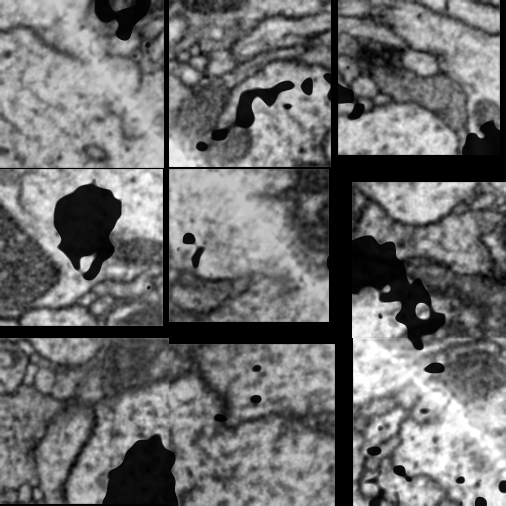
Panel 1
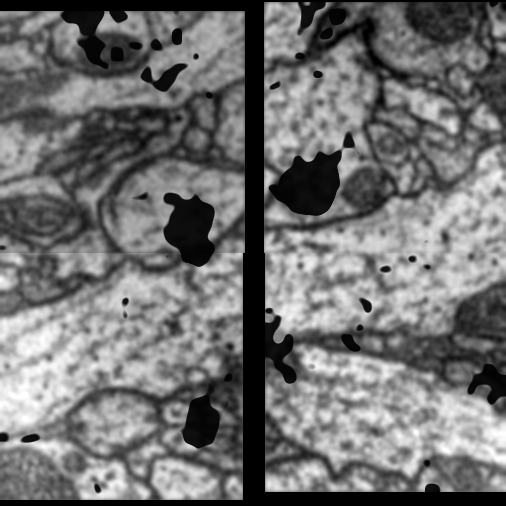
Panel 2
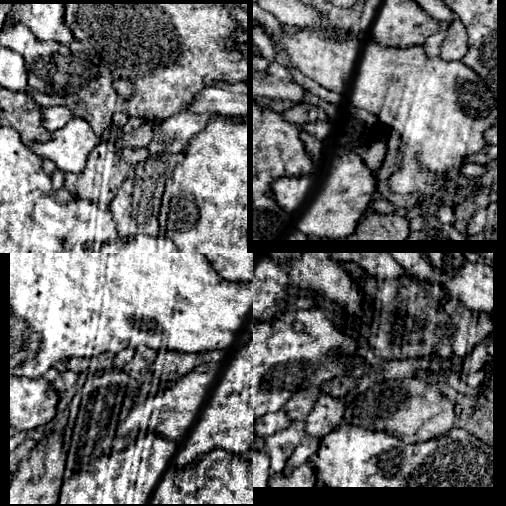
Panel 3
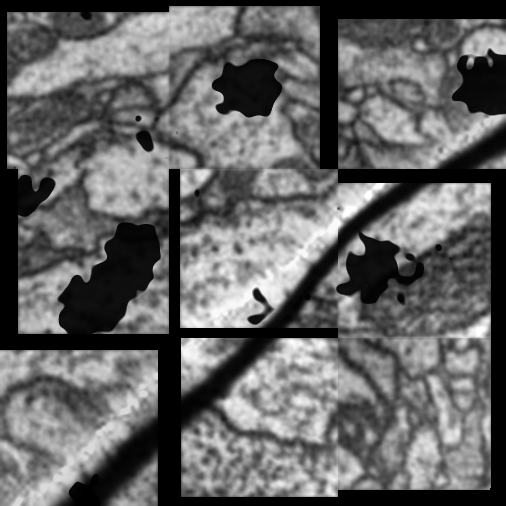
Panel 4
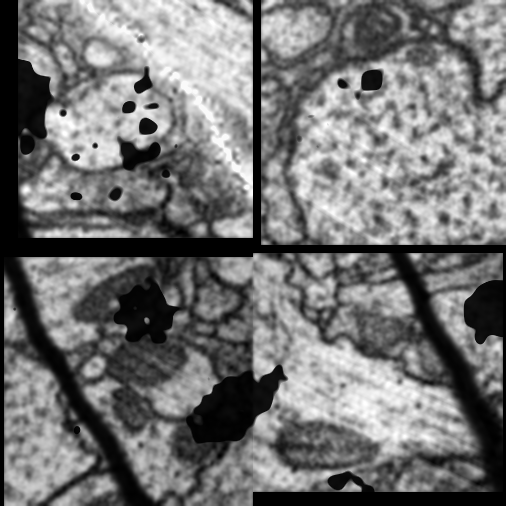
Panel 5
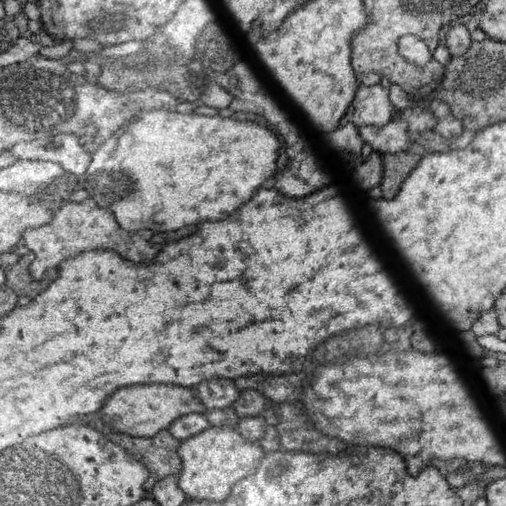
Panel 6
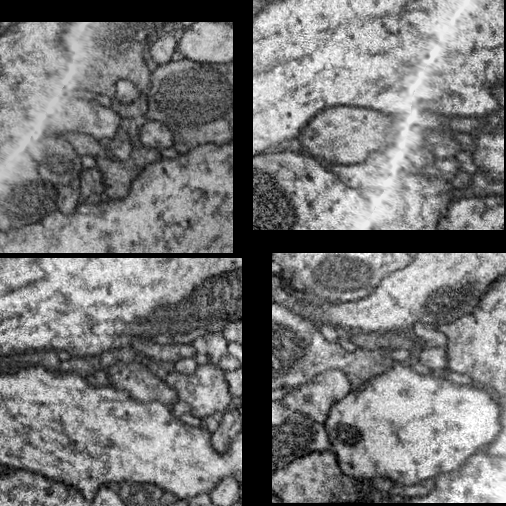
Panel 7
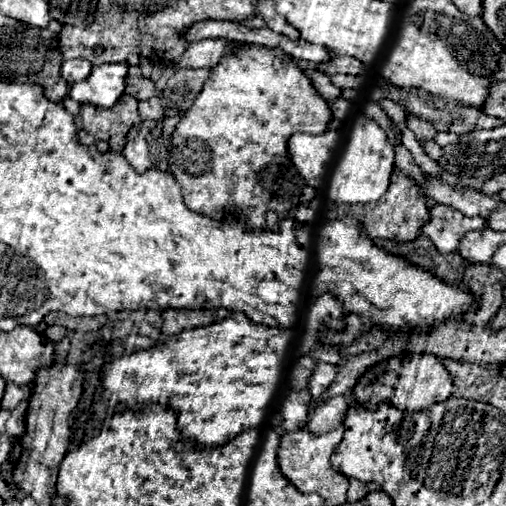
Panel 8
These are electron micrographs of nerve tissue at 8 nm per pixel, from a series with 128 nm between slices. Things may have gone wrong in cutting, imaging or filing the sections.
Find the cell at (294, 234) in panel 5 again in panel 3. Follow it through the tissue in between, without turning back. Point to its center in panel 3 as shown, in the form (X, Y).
(35, 491)

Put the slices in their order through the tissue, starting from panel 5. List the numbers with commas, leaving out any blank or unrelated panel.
5, 1, 3, 8, 4, 2, 7, 6

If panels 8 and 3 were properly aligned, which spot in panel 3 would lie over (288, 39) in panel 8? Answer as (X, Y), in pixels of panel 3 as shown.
(260, 74)

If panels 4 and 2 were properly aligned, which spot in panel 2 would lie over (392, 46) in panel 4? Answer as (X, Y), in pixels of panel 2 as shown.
(435, 42)

